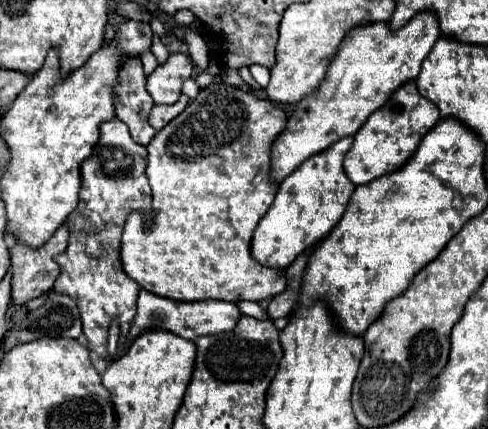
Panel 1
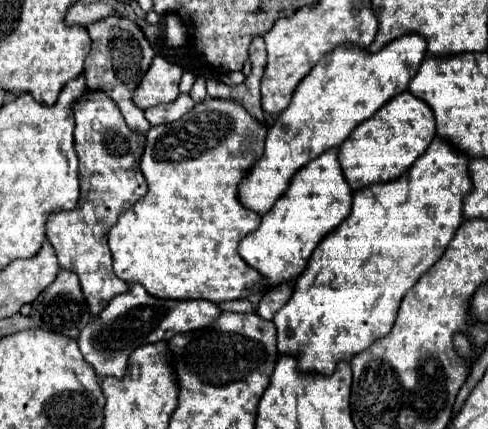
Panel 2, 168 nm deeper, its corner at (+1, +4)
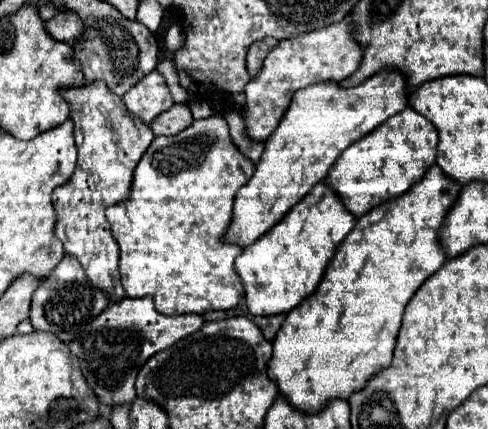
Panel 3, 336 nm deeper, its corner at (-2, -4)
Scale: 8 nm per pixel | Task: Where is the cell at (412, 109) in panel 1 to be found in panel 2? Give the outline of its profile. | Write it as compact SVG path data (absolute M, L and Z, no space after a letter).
M409 90L391 98L369 120L361 122L339 148L339 164L353 190L375 182L399 178L427 150L435 138L435 118L431 108Z

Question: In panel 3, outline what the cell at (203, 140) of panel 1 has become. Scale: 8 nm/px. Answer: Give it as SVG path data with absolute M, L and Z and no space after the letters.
M222 116L196 120L176 136L154 138L134 170L130 196L106 208L106 218L120 246L120 280L126 294L130 298L154 298L156 310L166 316L234 308L244 296L242 282L234 272L234 260L242 248L224 244L222 236L232 220L234 196L238 188L248 182L252 172L254 164L234 146Z

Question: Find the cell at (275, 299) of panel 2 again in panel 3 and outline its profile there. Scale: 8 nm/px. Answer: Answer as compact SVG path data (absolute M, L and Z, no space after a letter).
M278 314L278 316L262 316L262 318L252 318L252 320L262 330L264 338L272 342L274 336L276 336L276 332L280 330L280 324L284 322L284 314Z

